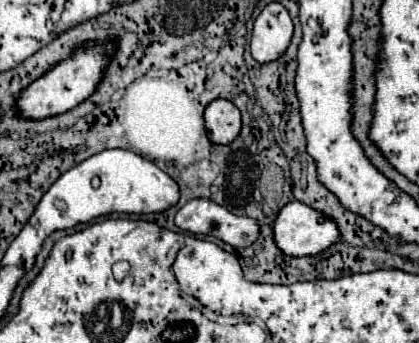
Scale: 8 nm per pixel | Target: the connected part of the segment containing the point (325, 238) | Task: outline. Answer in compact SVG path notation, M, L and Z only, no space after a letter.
M297 200L289 202L277 216L275 242L287 256L315 256L315 254L327 250L337 240L339 240L337 224L323 212L311 208L303 202L297 202Z

